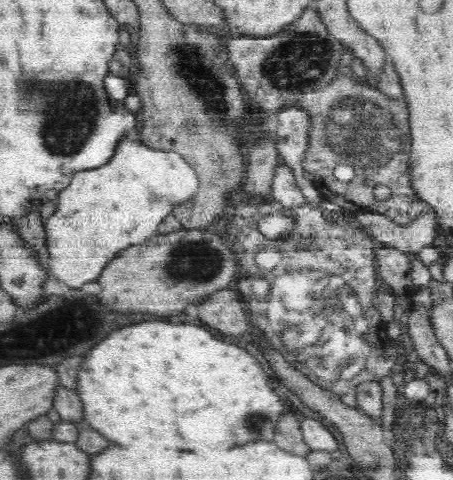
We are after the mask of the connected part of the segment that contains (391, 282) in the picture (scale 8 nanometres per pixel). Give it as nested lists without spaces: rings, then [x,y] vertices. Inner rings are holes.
[[[391,246],[376,247],[378,278],[382,284],[394,291],[393,295],[406,295],[408,287],[412,285],[411,260],[411,255]]]

